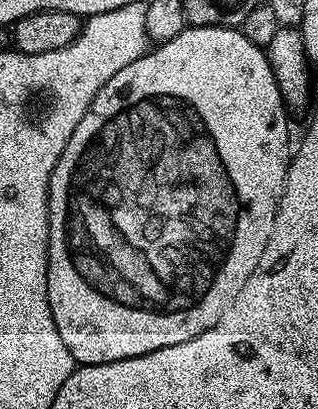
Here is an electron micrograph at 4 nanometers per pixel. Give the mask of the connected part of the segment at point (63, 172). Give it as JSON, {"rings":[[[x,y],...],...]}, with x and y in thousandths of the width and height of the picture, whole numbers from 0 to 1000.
{"rings":[[[601,64],[582,68],[544,98],[465,120],[459,132],[418,147],[418,156],[393,156],[393,166],[381,166],[381,176],[358,181],[318,215],[318,225],[305,225],[305,235],[292,244],[292,254],[280,254],[267,284],[255,284],[255,303],[242,303],[242,313],[230,313],[230,333],[217,333],[217,352],[204,352],[204,372],[192,372],[192,391],[179,391],[179,411],[167,411],[154,479],[148,482],[148,506],[154,509],[154,606],[148,609],[154,753],[167,763],[167,792],[179,792],[179,812],[192,812],[192,831],[204,839],[204,851],[217,851],[239,890],[302,895],[305,890],[393,880],[418,870],[456,870],[494,851],[531,851],[531,841],[572,841],[579,831],[607,831],[607,822],[632,822],[632,812],[670,802],[670,792],[682,792],[682,782],[695,782],[708,753],[720,753],[720,743],[733,743],[745,714],[758,714],[758,704],[770,704],[770,685],[783,685],[796,655],[808,655],[808,636],[821,636],[821,616],[833,616],[833,597],[846,597],[846,567],[858,567],[858,538],[871,528],[871,509],[890,477],[903,399],[915,394],[921,374],[918,350],[903,350],[903,286],[909,286],[909,271],[890,254],[890,237],[871,215],[871,196],[858,196],[858,176],[846,166],[836,130],[818,115],[799,112],[767,88],[761,71],[723,64]]]}

